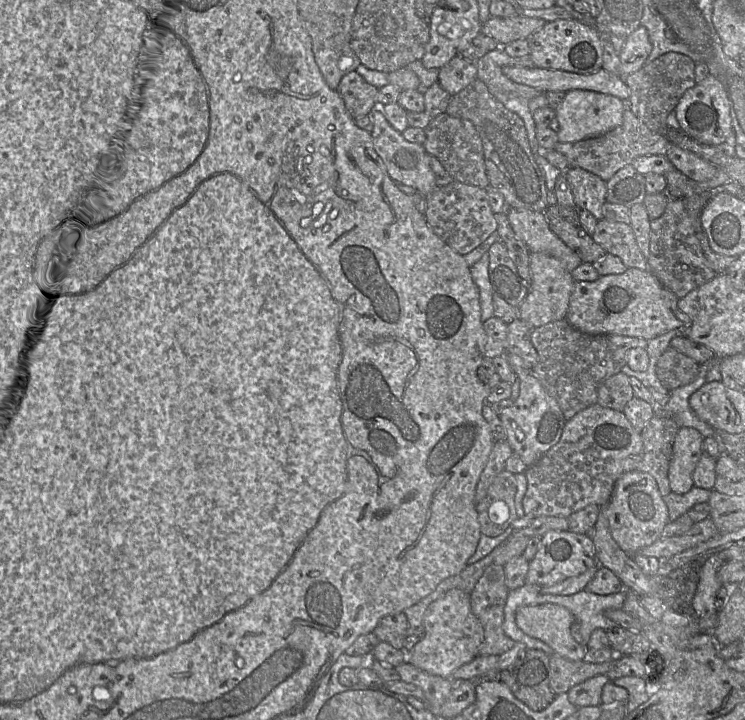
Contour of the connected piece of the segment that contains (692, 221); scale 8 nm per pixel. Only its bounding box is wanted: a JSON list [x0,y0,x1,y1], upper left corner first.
[648,199,717,298]

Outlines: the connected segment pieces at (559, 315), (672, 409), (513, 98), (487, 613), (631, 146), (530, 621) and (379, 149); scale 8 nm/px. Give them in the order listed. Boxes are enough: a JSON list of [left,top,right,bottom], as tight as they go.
[[518,252,575,327],[656,356,727,454],[475,47,545,159],[470,563,516,656],[554,107,672,182],[516,604,589,661],[369,108,435,196]]

